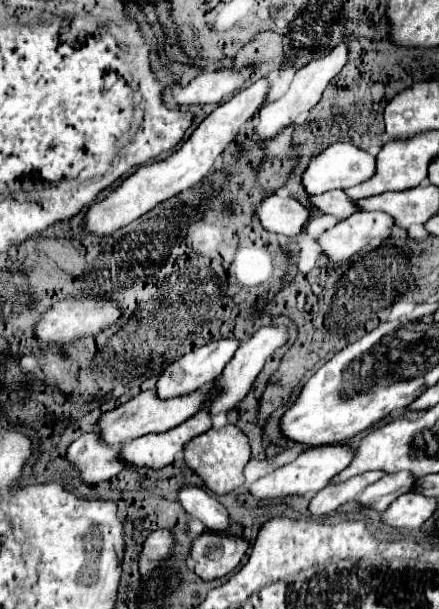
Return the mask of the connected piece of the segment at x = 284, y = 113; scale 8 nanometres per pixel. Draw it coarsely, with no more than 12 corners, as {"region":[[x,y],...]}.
{"region":[[347,40],[303,66],[261,108],[255,138],[303,122],[347,64]]}

